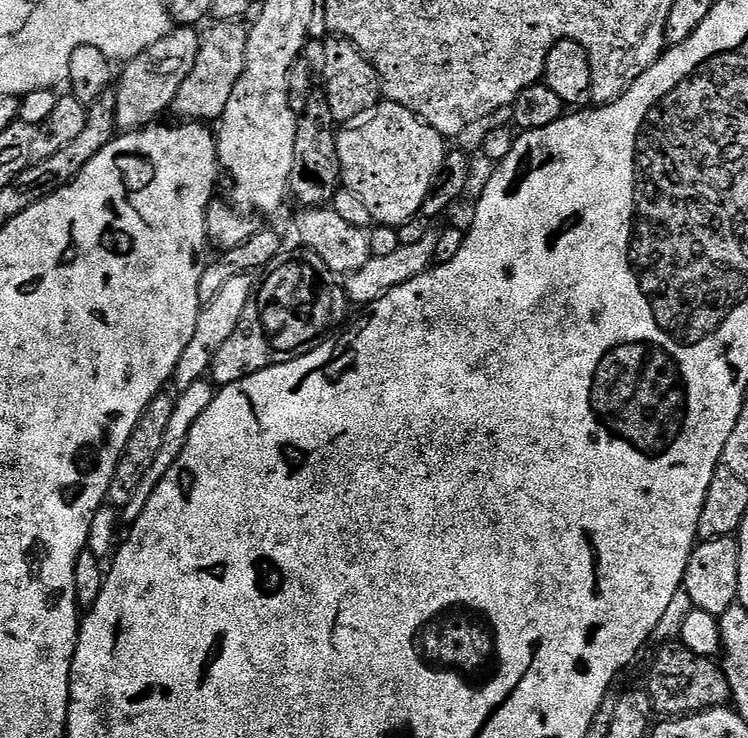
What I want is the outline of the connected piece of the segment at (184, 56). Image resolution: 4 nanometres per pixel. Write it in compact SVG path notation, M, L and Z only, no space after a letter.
M176 26L166 34L166 38L158 38L154 46L142 50L133 60L127 61L124 68L119 69L118 79L114 84L116 93L116 126L120 130L139 130L155 124L165 111L171 109L174 98L178 94L178 86L186 82L190 70L194 70L194 58L198 58L201 33L192 26Z

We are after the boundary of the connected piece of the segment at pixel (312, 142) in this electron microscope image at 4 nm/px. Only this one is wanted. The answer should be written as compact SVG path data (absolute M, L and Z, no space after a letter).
M313 90L306 102L306 110L299 113L294 134L294 170L290 174L291 199L304 204L305 209L331 205L336 189L341 187L340 163L336 137L338 125L330 110L328 95L322 90Z

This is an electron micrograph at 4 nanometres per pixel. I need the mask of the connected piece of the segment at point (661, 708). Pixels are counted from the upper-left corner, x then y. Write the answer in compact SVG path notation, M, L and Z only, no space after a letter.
M668 642L656 656L652 669L648 672L646 691L652 698L652 707L661 717L675 718L691 716L694 712L704 712L707 708L727 705L732 698L724 669L715 659L685 648L683 643Z

